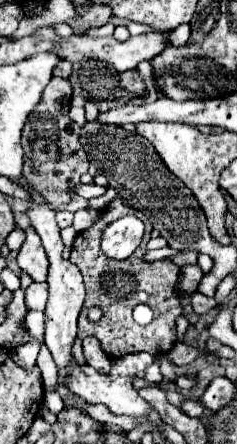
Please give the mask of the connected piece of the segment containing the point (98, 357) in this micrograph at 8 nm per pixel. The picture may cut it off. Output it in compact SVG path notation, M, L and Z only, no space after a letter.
M85 338L85 340L83 340L83 354L85 354L87 364L93 366L95 370L99 370L99 372L111 370L111 360L103 354L103 350L101 350L101 346L99 346L99 340L95 340L95 338Z

